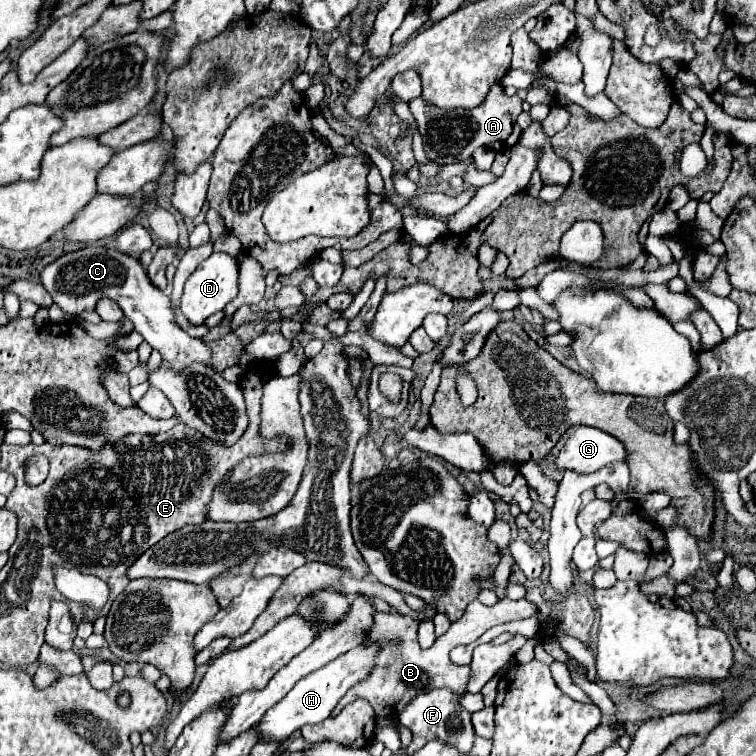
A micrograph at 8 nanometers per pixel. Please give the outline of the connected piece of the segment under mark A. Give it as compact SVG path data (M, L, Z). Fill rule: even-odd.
M493 85L489 97L485 97L485 103L471 111L461 111L461 109L443 111L433 105L425 105L425 101L421 99L411 101L409 107L413 117L417 119L427 157L437 165L445 165L471 157L477 147L491 147L495 151L511 149L523 133L521 127L517 125L517 117L523 111L521 103L523 101L517 95L509 97L503 93L501 85Z

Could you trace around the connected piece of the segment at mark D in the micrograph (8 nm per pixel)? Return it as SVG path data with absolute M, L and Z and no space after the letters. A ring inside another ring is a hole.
M213 253L187 279L179 307L193 325L201 325L209 315L221 311L229 301L233 301L237 297L237 293L239 293L239 263L237 263L237 259L231 257L229 253Z

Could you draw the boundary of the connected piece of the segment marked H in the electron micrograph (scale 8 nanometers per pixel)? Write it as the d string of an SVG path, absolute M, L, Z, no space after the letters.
M373 641L369 645L359 645L359 647L343 653L341 657L333 659L325 667L309 673L301 681L297 681L295 687L275 707L271 707L265 713L265 717L261 719L261 723L257 725L257 729L261 731L259 739L263 739L263 741L285 741L291 733L295 733L303 725L313 725L313 723L319 723L325 717L329 717L331 711L335 709L335 705L339 703L339 699L347 693L347 689L365 681L371 675L379 649L381 649L381 645L377 641Z

